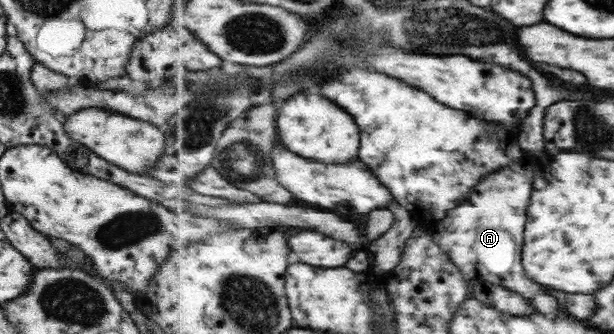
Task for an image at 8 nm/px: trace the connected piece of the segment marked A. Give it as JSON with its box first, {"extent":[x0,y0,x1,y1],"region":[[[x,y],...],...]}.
{"extent":[430,162,561,314],"region":[[[517,162],[495,174],[487,174],[481,180],[481,190],[477,184],[463,206],[455,207],[444,219],[432,223],[430,231],[435,242],[469,279],[483,278],[487,282],[501,284],[523,294],[527,300],[531,300],[533,306],[539,306],[536,310],[541,314],[557,314],[561,312],[559,301],[555,300],[555,296],[551,298],[549,294],[545,294],[543,286],[527,278],[521,264],[533,197],[533,180],[533,172]]]}

